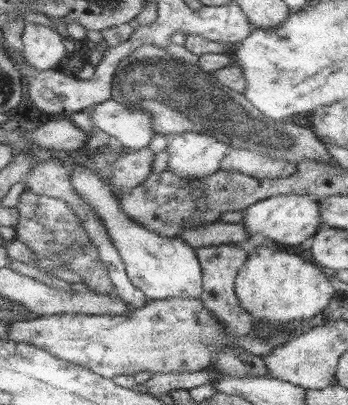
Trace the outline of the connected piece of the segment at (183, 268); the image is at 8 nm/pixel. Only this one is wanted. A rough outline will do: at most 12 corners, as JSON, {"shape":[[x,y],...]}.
{"shape":[[97,172],[71,182],[95,208],[147,299],[202,297],[202,268],[183,238],[147,230]]}

